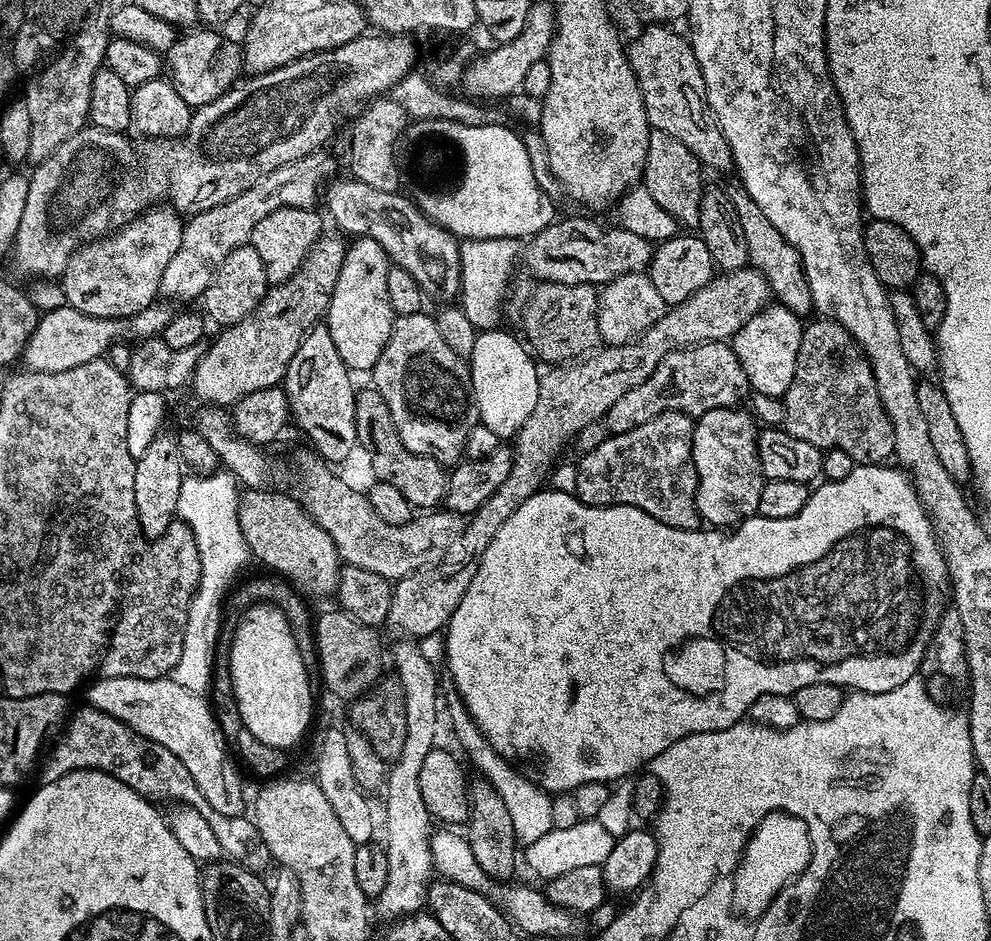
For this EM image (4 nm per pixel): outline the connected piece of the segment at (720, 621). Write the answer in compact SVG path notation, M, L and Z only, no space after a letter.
M887 463L856 464L846 478L829 480L816 486L821 486L821 488L813 487L806 506L802 506L802 510L798 510L798 514L794 514L790 518L766 518L757 514L750 517L749 520L743 520L735 530L729 531L727 534L720 530L693 530L666 526L666 522L658 522L650 514L625 504L611 504L609 508L595 508L593 504L582 503L570 492L555 490L535 492L533 496L526 498L526 502L522 502L522 506L518 506L518 510L514 510L514 514L510 514L510 518L506 518L506 522L502 522L502 530L498 530L498 534L494 534L494 542L490 542L490 546L486 546L486 554L482 554L478 574L474 574L462 602L458 602L454 614L448 619L446 625L448 641L444 644L445 650L448 651L447 675L451 677L457 694L461 696L466 710L480 728L481 734L489 740L490 746L498 755L504 756L511 762L529 760L532 764L544 764L540 778L538 777L538 784L549 794L572 793L579 784L613 782L612 780L620 780L623 776L630 775L631 772L631 776L639 773L645 766L651 765L652 760L658 758L658 754L662 754L662 750L666 750L671 744L690 734L709 732L710 730L726 730L726 726L741 723L749 715L752 703L762 694L782 694L783 696L795 694L798 690L802 690L802 686L814 686L814 682L839 684L845 690L857 692L894 690L894 686L902 686L902 682L906 682L919 673L926 646L938 626L941 614L944 613L945 608L949 607L950 581L944 552L936 540L936 531L932 529L932 519L929 518L928 512L920 501L908 473L899 466L888 467L892 466Z

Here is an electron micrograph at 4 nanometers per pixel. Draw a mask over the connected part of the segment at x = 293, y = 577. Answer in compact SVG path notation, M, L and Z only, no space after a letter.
M253 488L240 498L239 522L242 538L246 538L249 553L256 556L277 577L291 584L301 596L329 596L335 593L342 561L334 538L306 511L295 495L272 492L268 488Z

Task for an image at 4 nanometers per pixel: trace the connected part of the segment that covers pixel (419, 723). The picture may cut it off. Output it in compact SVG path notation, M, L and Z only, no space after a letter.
M400 642L392 652L392 660L396 663L396 672L400 675L398 687L406 702L406 726L408 737L404 743L404 753L400 759L391 765L387 773L386 783L382 788L384 794L384 820L388 823L388 844L386 843L386 887L380 896L375 897L374 912L387 922L397 918L411 916L419 913L425 907L428 898L428 885L434 876L432 866L432 851L430 850L430 817L426 810L426 802L422 802L422 794L418 790L418 774L420 764L424 760L425 752L433 747L432 739L436 736L437 699L438 699L438 675L432 669L430 661L424 657L424 652L416 642Z

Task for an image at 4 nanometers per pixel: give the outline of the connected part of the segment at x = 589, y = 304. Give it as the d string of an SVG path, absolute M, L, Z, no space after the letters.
M540 282L535 286L524 308L522 336L527 347L548 366L567 364L589 355L601 343L596 313L597 289L590 284Z

